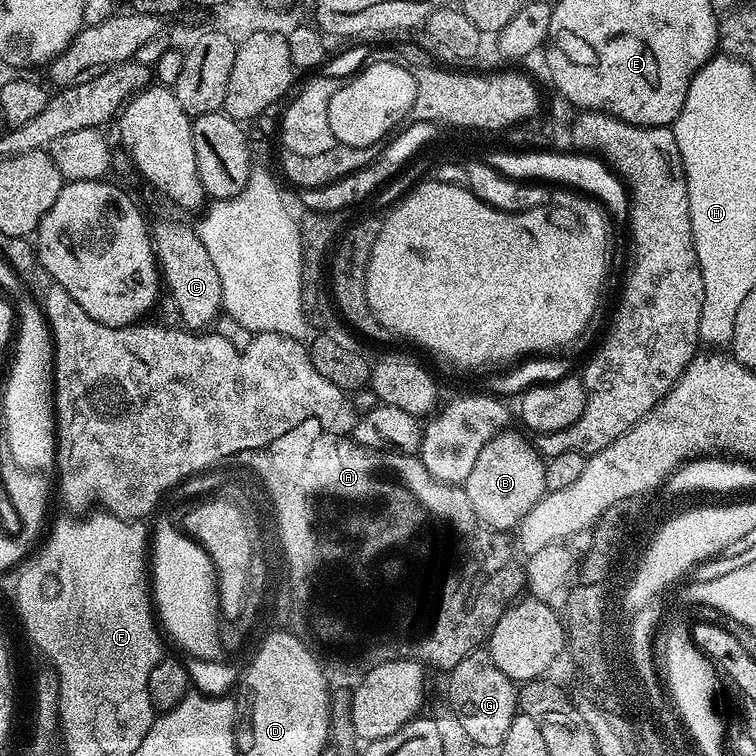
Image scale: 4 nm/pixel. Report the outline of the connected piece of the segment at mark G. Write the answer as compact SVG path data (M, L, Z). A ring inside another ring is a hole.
M472 651L447 673L447 707L457 716L459 725L470 734L477 749L499 749L502 738L510 731L510 722L518 715L517 685L498 666L494 666L487 651Z

